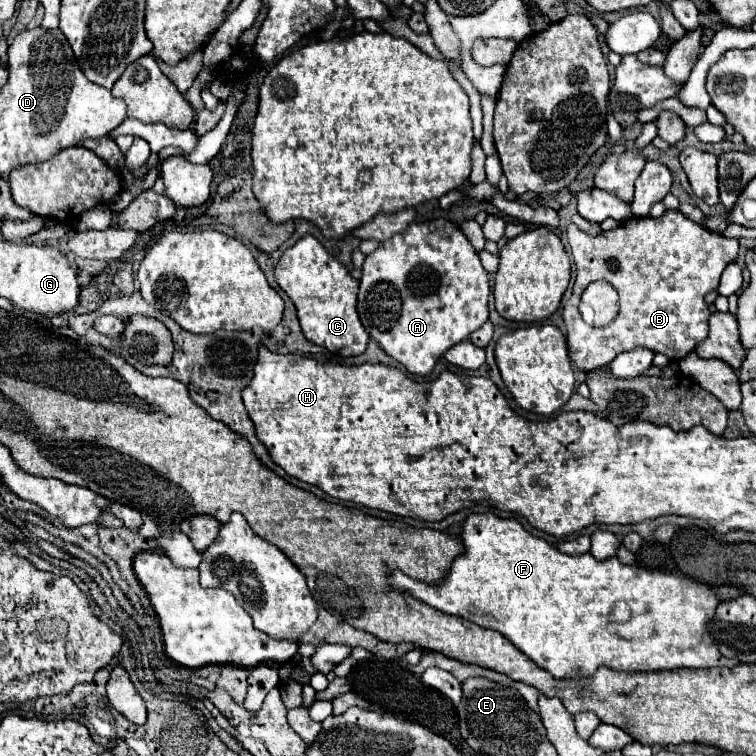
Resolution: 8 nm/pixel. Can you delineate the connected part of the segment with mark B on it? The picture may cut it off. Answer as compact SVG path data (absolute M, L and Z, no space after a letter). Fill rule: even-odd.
M666 210L660 218L628 218L618 228L602 232L598 236L584 234L574 224L568 226L568 244L576 264L576 282L570 300L564 306L562 318L566 322L566 340L568 340L568 356L574 366L582 372L606 366L614 356L634 348L648 348L656 354L668 356L672 362L690 354L706 336L708 336L708 304L704 296L710 290L718 288L722 270L736 260L738 256L738 238L726 238L718 232L712 232L690 218L686 218L680 210ZM594 280L610 282L620 296L620 312L616 320L604 328L588 326L578 314L578 302L586 286Z

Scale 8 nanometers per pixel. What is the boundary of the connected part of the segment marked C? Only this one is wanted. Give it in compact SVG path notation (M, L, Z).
M304 236L292 248L288 248L274 270L278 286L290 296L298 310L298 318L304 330L304 336L324 346L328 352L338 356L358 356L366 350L368 332L362 328L357 310L359 281L350 272L326 252L326 248L314 238Z

